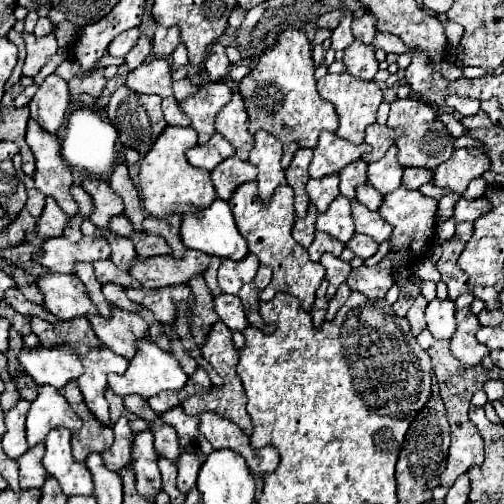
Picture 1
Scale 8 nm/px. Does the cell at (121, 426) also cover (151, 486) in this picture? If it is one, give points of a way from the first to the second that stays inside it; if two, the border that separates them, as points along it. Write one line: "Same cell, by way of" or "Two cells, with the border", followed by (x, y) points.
Two cells, with the border (130, 468), (134, 464), (134, 433)

